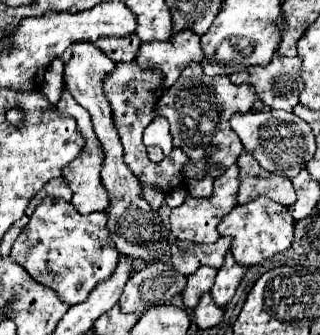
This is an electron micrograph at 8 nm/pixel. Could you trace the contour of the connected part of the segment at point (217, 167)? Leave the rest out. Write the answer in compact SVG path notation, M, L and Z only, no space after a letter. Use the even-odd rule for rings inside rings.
M190 63L178 77L178 81L162 93L158 99L158 115L166 117L170 123L170 133L174 137L174 147L182 149L190 159L186 165L184 179L200 179L206 173L220 177L220 171L226 171L236 163L244 151L238 135L230 129L230 117L236 113L246 113L252 109L256 93L250 85L232 85L224 77L206 77L200 63ZM214 165L212 171L208 167Z

